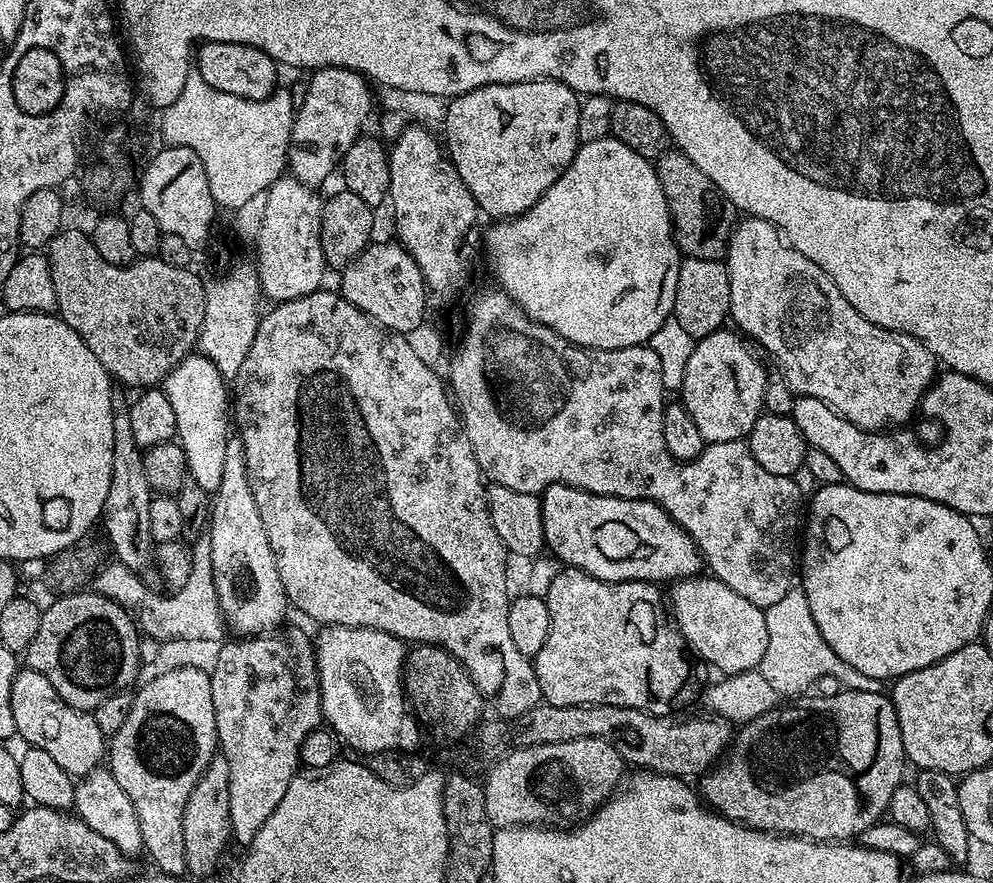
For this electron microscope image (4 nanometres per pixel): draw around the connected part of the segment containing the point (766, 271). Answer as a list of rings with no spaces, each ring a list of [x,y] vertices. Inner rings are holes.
[[[744,218],[741,221],[741,224],[739,221],[733,227],[732,236],[728,240],[728,255],[726,257],[728,277],[730,278],[731,323],[736,323],[737,325],[733,325],[745,337],[751,338],[753,341],[756,339],[774,359],[780,360],[780,368],[784,371],[781,372],[782,379],[790,385],[796,396],[809,396],[826,402],[826,406],[833,408],[842,418],[854,422],[854,426],[858,426],[863,432],[882,432],[889,426],[907,425],[904,423],[915,414],[916,408],[918,412],[924,393],[931,388],[932,381],[938,375],[938,361],[935,354],[923,342],[910,334],[886,330],[882,326],[862,318],[862,314],[858,314],[858,310],[854,310],[854,306],[850,306],[850,302],[846,302],[846,298],[842,298],[842,290],[838,290],[838,286],[834,286],[831,278],[821,268],[814,266],[814,262],[810,262],[810,258],[806,258],[806,254],[802,254],[797,248],[793,248],[773,224],[755,218]]]

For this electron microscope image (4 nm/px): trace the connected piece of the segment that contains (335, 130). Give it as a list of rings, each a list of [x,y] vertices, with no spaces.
[[[318,68],[309,76],[304,101],[299,101],[292,123],[288,168],[298,182],[320,186],[332,171],[337,171],[346,150],[365,131],[364,123],[372,112],[372,92],[369,81],[349,68]]]

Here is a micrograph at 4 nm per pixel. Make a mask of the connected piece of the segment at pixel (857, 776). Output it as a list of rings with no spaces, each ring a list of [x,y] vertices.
[[[836,690],[833,696],[812,696],[804,694],[793,699],[789,708],[777,706],[756,720],[745,723],[733,735],[732,743],[722,762],[704,773],[698,780],[698,792],[705,804],[718,816],[733,820],[736,824],[745,824],[748,828],[756,828],[760,832],[770,832],[781,836],[802,836],[806,840],[827,840],[829,842],[848,842],[858,838],[862,830],[881,823],[885,815],[890,794],[905,779],[906,757],[902,746],[902,734],[898,730],[898,714],[894,710],[891,699],[884,692],[859,692],[858,690]]]

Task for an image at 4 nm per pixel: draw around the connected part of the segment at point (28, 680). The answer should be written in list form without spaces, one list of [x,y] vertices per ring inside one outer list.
[[[24,666],[17,671],[10,702],[14,706],[16,736],[24,739],[25,745],[46,750],[46,754],[73,778],[101,767],[103,760],[100,759],[106,756],[106,738],[102,730],[98,730],[95,715],[66,703],[38,670]]]

